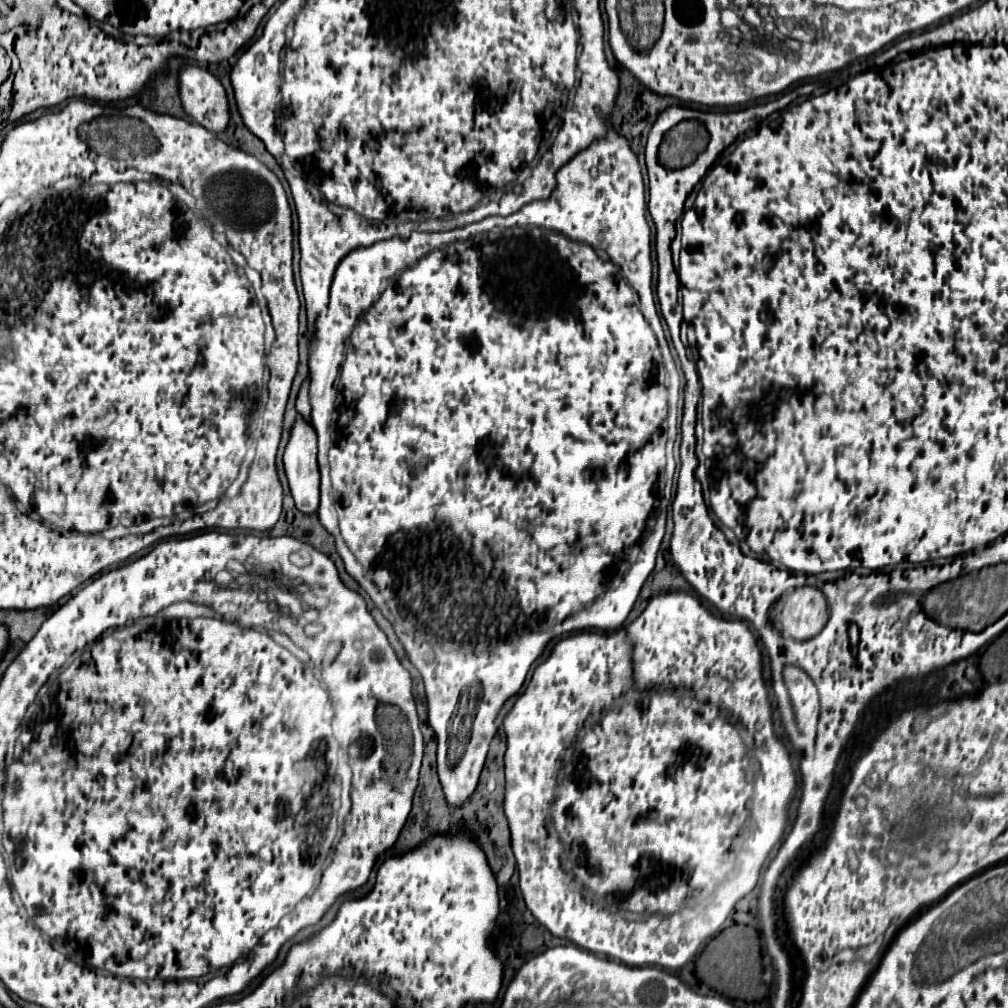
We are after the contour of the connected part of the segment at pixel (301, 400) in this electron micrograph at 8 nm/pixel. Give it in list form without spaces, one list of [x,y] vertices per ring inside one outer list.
[[[305,383],[305,385],[301,387],[299,397],[297,397],[297,413],[303,415],[305,419],[309,419],[309,411],[311,411],[311,407],[309,407],[309,385]]]

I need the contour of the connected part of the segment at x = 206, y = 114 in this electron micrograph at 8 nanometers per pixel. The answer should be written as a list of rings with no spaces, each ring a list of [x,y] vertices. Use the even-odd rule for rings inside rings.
[[[183,67],[181,77],[181,101],[185,111],[195,123],[203,125],[211,133],[223,133],[229,127],[231,111],[229,99],[215,75],[201,67]]]

